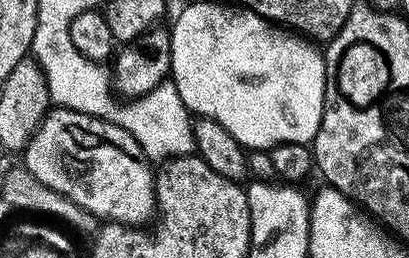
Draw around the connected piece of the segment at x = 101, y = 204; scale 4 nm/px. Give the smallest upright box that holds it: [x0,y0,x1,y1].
[21,106,156,227]

